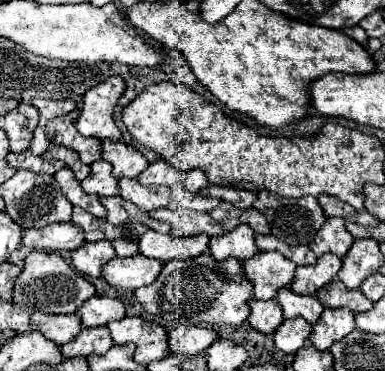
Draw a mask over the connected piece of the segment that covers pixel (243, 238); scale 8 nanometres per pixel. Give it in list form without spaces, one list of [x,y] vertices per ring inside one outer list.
[[[239,224],[233,232],[211,238],[209,252],[217,262],[223,258],[237,258],[243,262],[259,252],[255,246],[255,232],[247,224]]]

